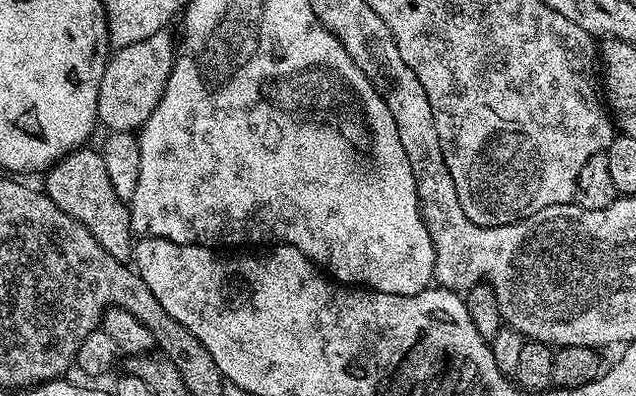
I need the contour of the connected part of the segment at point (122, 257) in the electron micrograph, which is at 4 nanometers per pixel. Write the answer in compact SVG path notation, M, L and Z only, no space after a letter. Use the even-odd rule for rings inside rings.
M80 148L69 152L46 171L45 192L73 220L77 220L93 234L93 240L109 252L118 262L130 263L133 258L133 235L131 233L131 211L128 203L118 198L106 172L105 160L98 149Z

